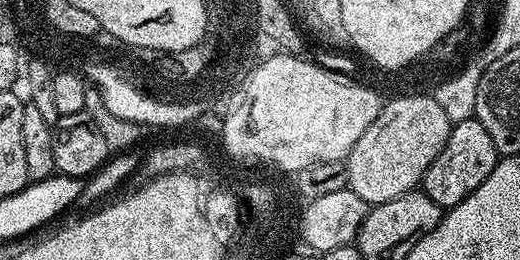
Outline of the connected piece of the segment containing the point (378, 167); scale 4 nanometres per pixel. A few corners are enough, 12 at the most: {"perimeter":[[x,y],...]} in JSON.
{"perimeter":[[431,95],[386,100],[345,158],[366,206],[420,186],[451,122]]}

